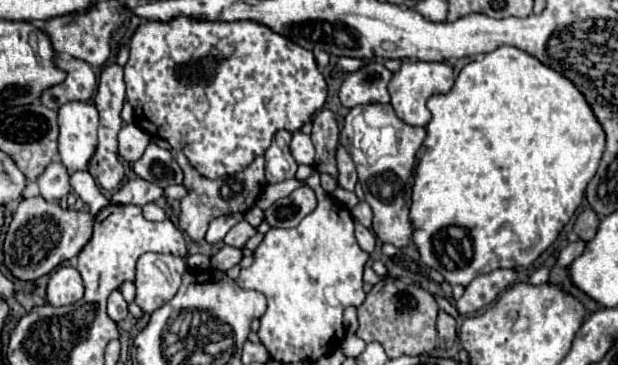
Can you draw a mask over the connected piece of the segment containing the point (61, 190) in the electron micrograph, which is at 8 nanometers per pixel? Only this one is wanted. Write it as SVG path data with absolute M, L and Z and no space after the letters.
M54 160L44 170L44 174L38 178L38 186L40 186L40 196L48 202L60 200L60 198L68 196L68 192L72 190L70 176L68 176L68 172L64 172L64 166L58 160Z

